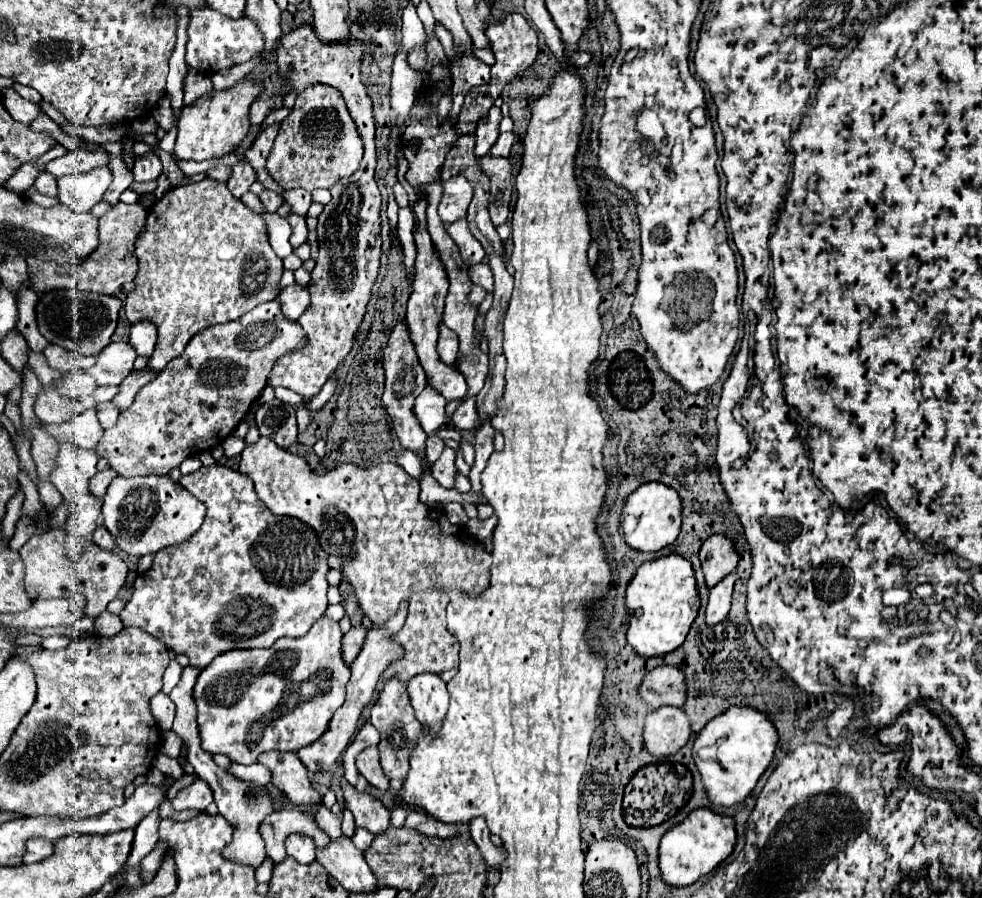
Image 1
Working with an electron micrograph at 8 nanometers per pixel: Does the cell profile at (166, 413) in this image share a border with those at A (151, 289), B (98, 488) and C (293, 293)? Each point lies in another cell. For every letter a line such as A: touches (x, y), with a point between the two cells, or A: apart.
A: touches (214, 326)
B: touches (114, 470)
C: touches (283, 312)

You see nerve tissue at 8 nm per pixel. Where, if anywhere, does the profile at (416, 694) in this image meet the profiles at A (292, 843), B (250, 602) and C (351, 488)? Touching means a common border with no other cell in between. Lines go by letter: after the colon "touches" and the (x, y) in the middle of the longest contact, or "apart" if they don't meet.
A: apart
B: apart
C: touches (422, 673)

